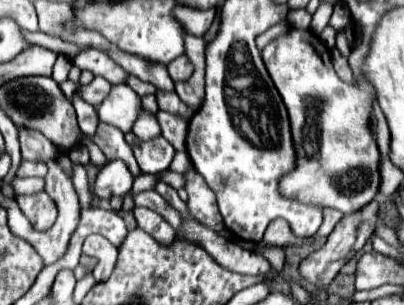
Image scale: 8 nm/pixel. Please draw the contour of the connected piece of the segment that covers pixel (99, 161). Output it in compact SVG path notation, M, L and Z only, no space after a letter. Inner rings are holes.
M82 139L81 144L86 146L90 154L90 162L96 167L102 168L108 161L102 151L92 141Z

